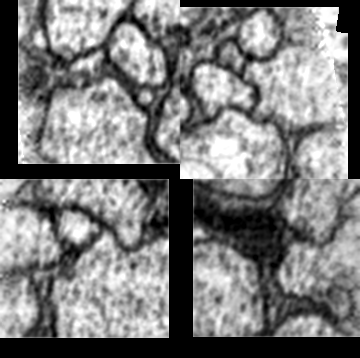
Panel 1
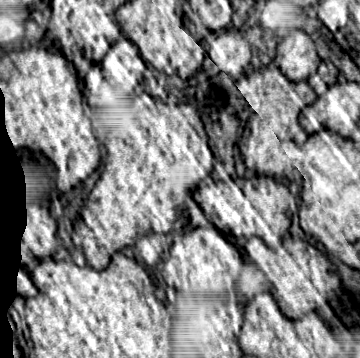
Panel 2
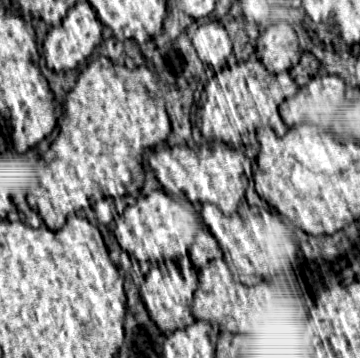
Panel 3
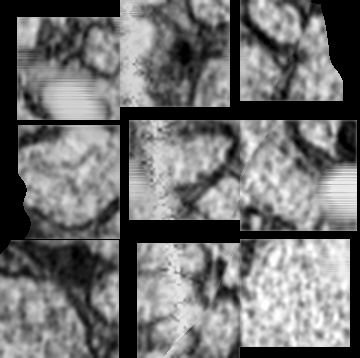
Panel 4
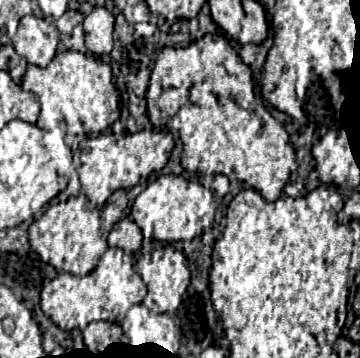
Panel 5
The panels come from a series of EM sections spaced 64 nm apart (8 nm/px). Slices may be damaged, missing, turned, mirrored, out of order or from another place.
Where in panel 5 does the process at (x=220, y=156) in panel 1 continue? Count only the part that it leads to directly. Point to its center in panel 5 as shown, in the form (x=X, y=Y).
(x=5, y=176)

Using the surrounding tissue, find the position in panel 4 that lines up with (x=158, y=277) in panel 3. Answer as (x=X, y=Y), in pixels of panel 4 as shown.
(x=226, y=304)

